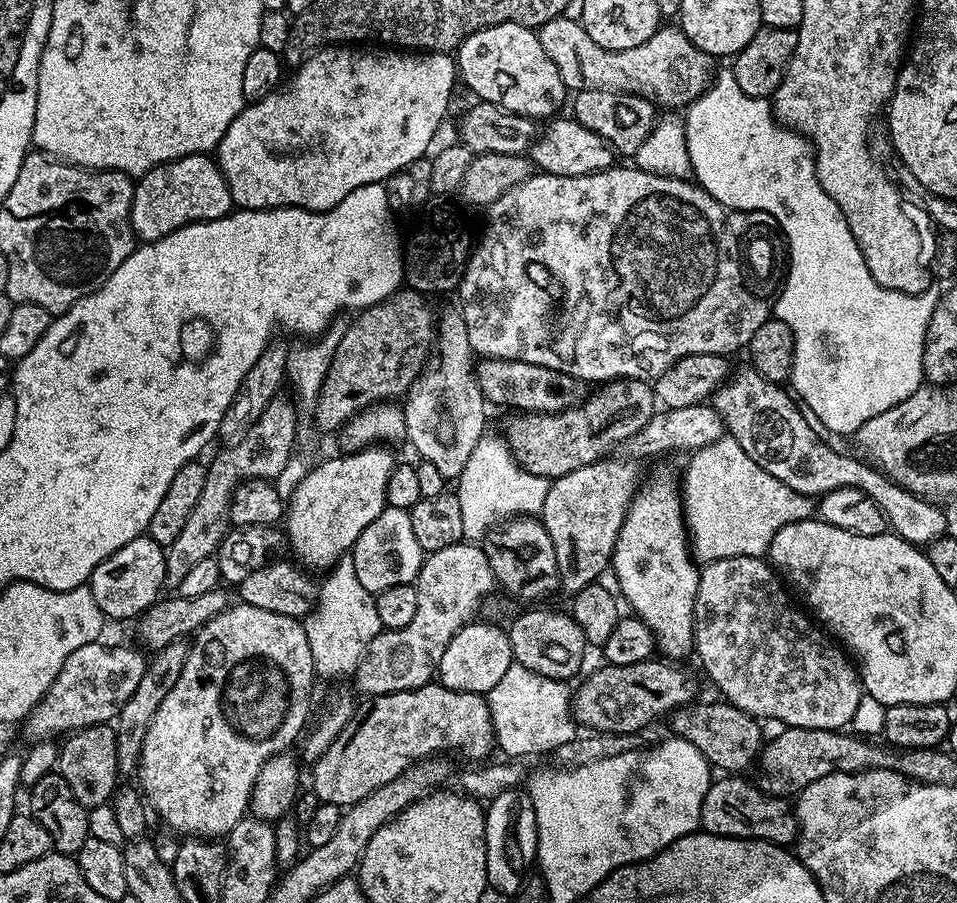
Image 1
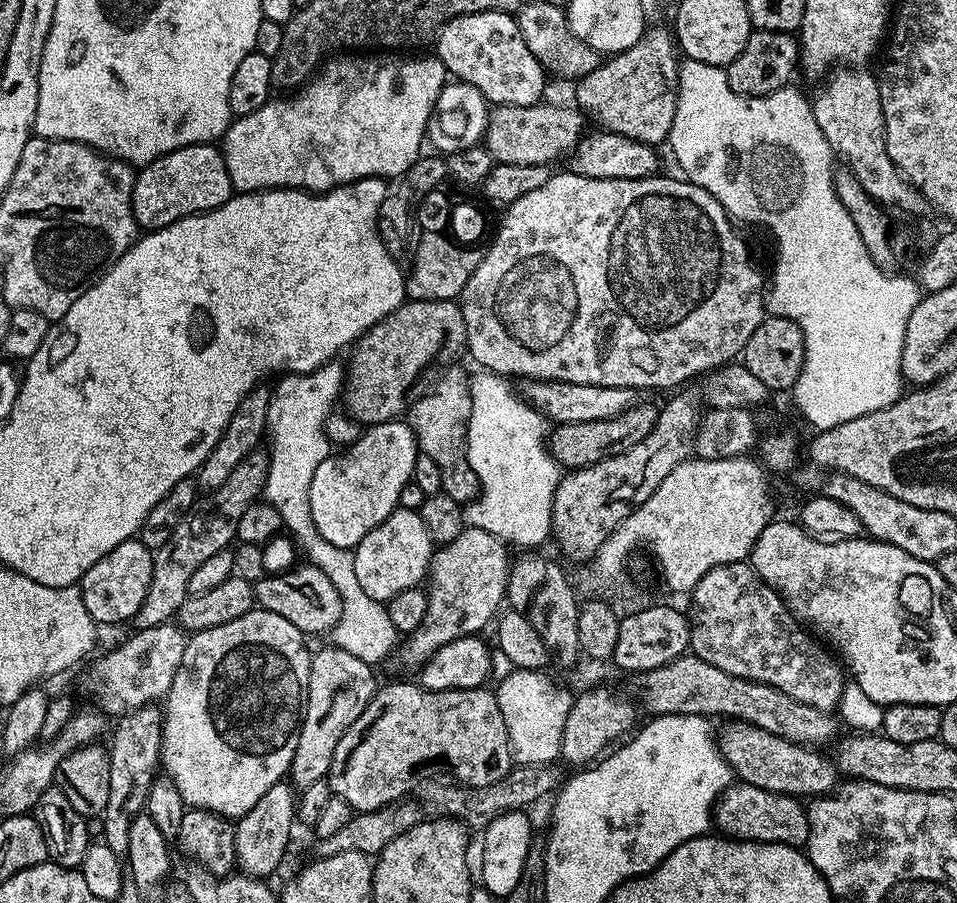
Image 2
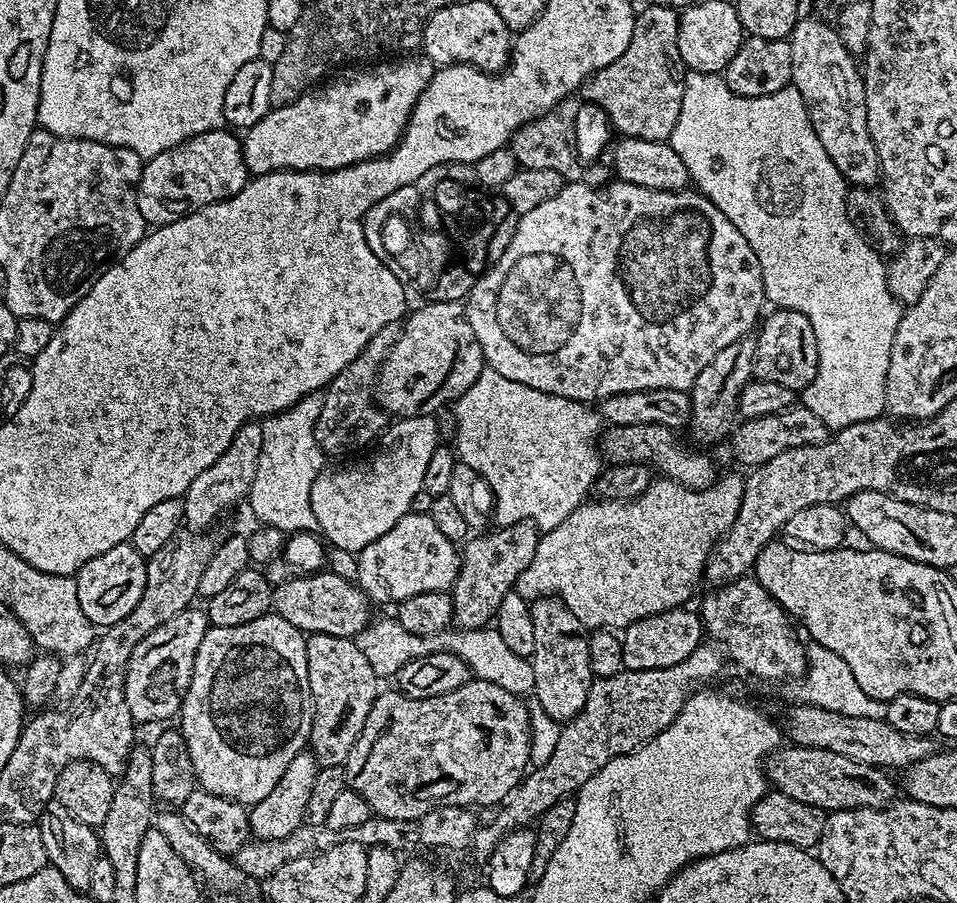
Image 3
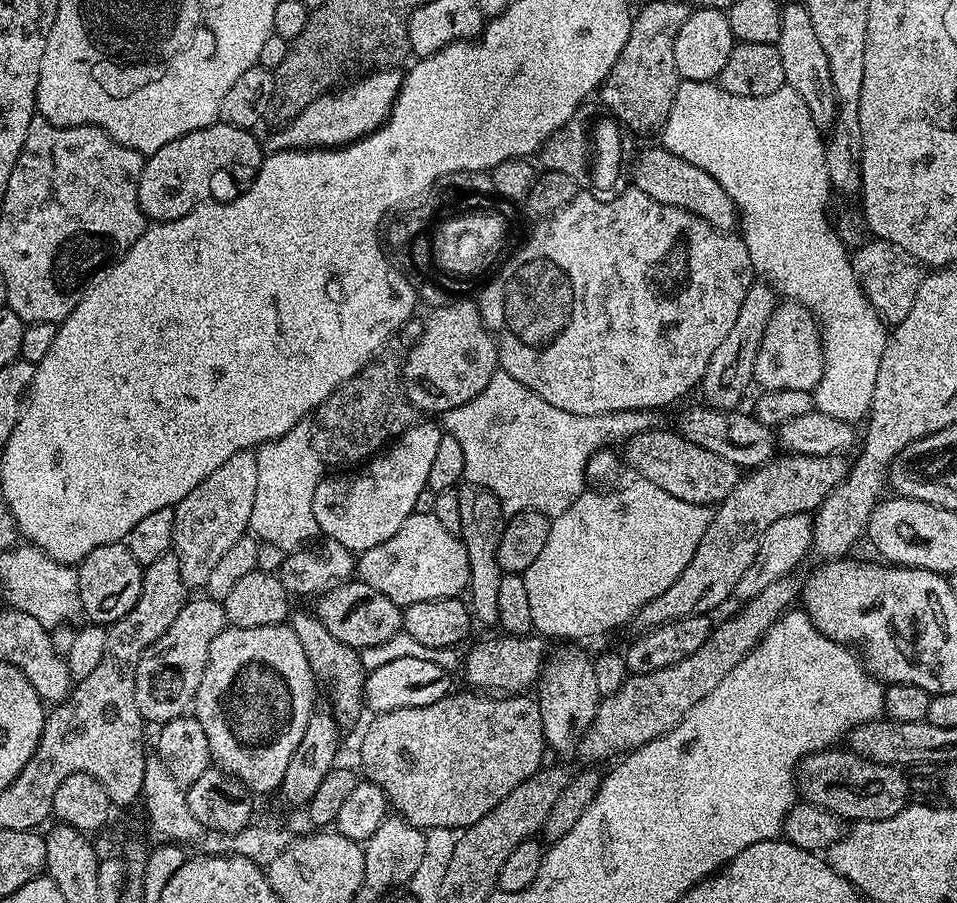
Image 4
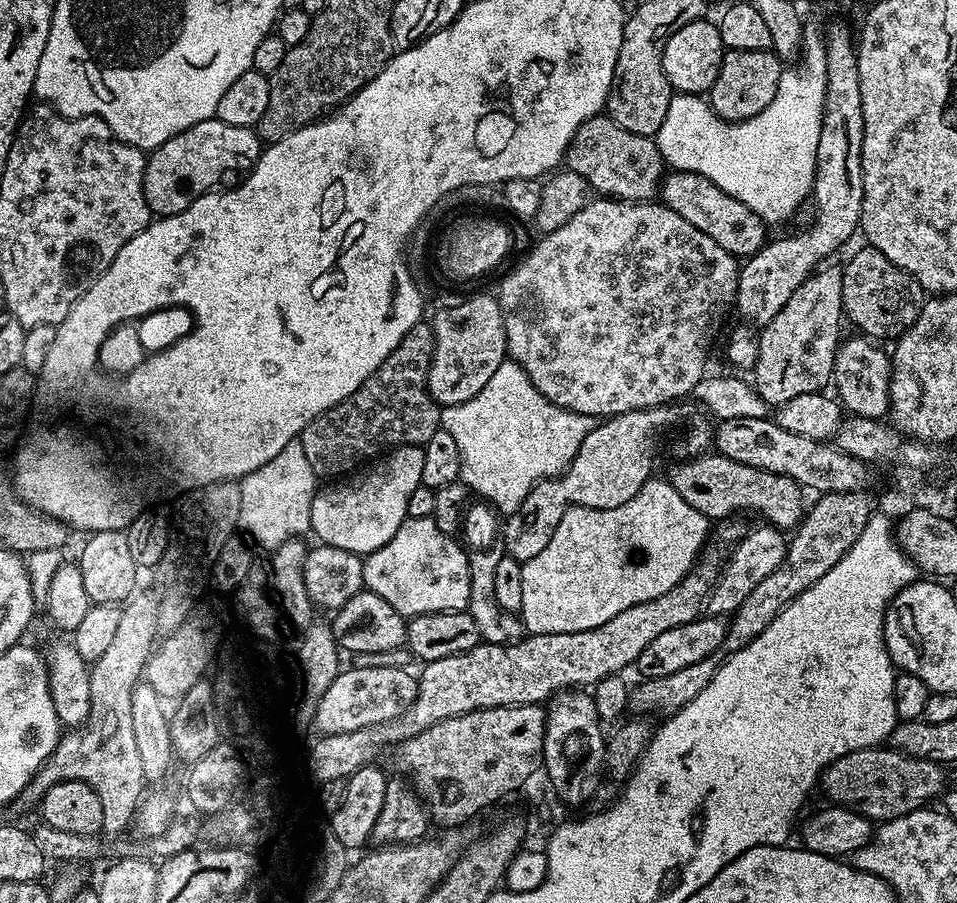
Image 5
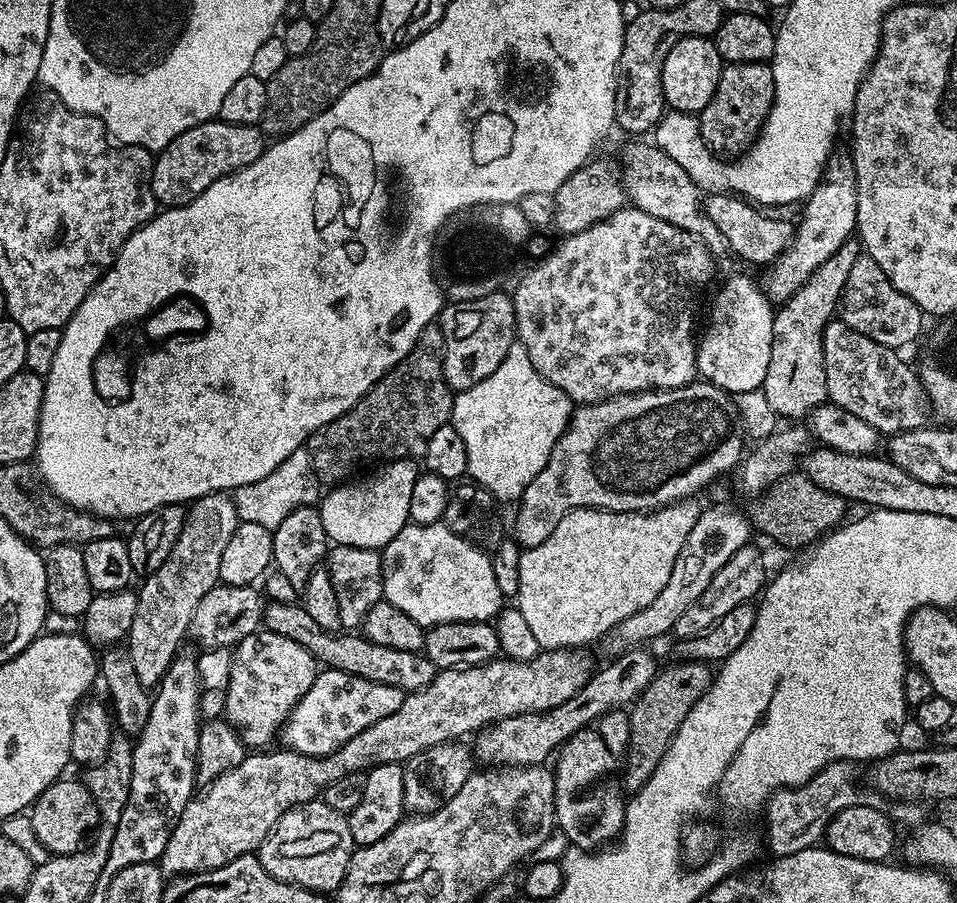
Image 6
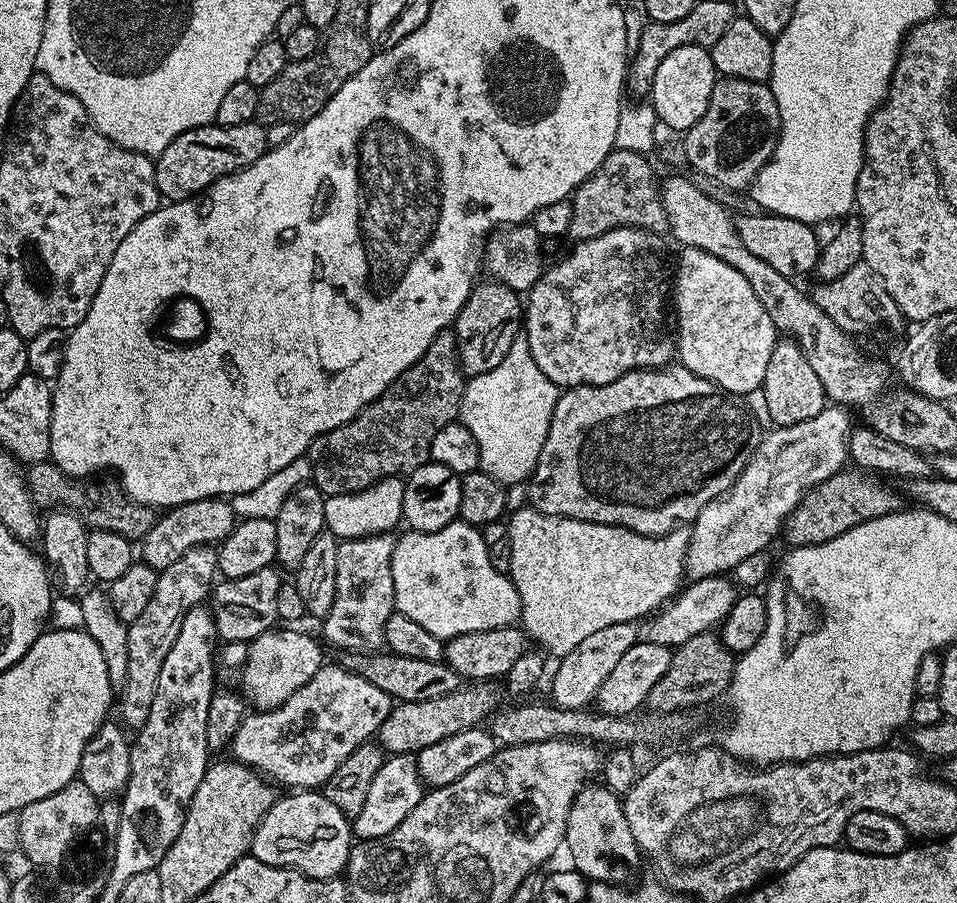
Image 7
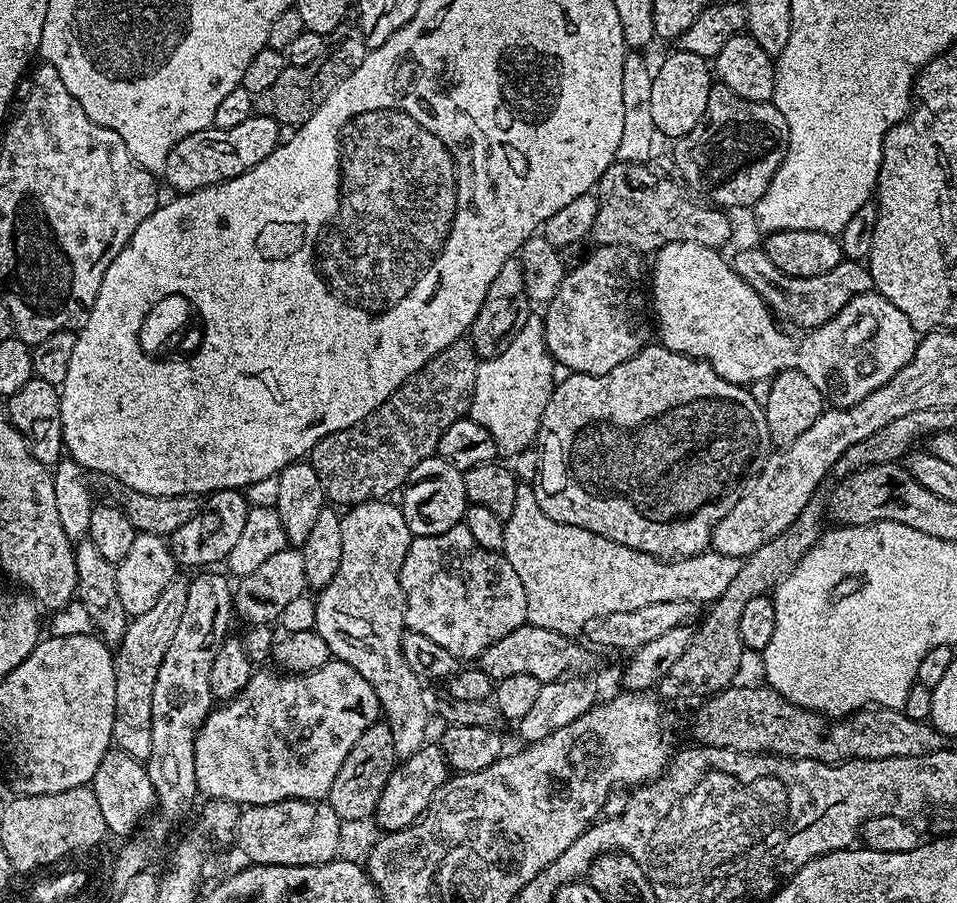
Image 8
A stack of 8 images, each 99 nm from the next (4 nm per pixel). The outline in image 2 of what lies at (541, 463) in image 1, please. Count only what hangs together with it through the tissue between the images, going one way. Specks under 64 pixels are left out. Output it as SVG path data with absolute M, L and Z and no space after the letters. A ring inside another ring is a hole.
M641 402L626 410L626 414L618 414L618 418L602 418L602 422L556 424L550 432L552 457L565 469L575 470L622 454L630 450L630 446L638 446L638 442L642 442L646 434L654 430L657 411L657 405Z

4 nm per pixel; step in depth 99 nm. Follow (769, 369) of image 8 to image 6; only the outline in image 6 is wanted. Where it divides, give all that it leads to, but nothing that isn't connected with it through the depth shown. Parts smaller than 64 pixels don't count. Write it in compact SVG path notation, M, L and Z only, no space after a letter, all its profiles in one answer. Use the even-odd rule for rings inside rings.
M732 276L716 292L712 300L712 313L708 325L703 325L696 345L696 371L707 383L721 388L729 394L754 392L763 389L766 366L770 366L770 346L772 345L773 305L764 295L761 285L748 276Z

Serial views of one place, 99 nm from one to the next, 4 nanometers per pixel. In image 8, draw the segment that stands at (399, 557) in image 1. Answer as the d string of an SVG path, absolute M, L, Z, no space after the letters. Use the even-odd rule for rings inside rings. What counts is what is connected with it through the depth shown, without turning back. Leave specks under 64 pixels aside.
M463 522L455 524L446 534L433 536L417 536L410 542L410 550L406 550L406 562L402 562L400 581L404 591L404 626L407 631L426 634L438 646L450 650L462 662L479 661L482 650L498 638L506 638L510 630L518 630L518 626L526 623L526 590L522 586L522 578L514 574L514 566L503 554L487 552L478 542L474 542L474 534Z

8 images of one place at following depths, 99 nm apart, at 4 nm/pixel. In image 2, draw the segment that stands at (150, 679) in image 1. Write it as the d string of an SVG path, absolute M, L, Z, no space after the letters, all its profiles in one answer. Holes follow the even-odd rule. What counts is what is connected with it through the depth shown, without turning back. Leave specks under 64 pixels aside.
M151 703L128 713L127 716L119 717L111 729L111 736L112 744L110 743L108 748L110 799L106 802L106 810L102 817L102 840L110 846L114 854L123 857L130 846L130 822L134 822L134 818L145 811L150 786L157 780L158 769L161 767L160 747L164 737L161 709L155 703Z

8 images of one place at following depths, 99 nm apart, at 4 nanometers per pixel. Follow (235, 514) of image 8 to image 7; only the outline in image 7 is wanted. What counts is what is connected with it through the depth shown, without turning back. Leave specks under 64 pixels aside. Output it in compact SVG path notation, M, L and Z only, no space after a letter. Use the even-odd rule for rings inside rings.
M224 498L195 500L180 504L177 508L169 508L157 515L154 526L150 526L150 532L139 541L139 559L157 570L169 568L178 562L178 558L182 558L182 554L186 554L186 550L194 550L203 544L219 545L232 533L237 523L238 518L232 512L231 503Z

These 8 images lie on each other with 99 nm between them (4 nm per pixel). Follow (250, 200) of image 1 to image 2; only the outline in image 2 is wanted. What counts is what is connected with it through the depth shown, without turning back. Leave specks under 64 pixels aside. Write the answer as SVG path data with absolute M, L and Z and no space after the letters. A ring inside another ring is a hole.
M340 54L329 59L301 87L293 91L285 100L269 99L253 113L245 116L237 116L229 124L227 132L222 137L222 151L226 170L230 174L230 182L237 193L265 192L267 188L303 188L305 192L329 192L332 188L339 188L342 184L352 184L356 180L365 180L371 176L381 178L399 178L410 170L410 166L422 155L420 147L426 144L426 133L429 124L432 123L432 113L436 111L438 94L449 83L450 77L444 64L434 54L428 56L412 56L416 54Z

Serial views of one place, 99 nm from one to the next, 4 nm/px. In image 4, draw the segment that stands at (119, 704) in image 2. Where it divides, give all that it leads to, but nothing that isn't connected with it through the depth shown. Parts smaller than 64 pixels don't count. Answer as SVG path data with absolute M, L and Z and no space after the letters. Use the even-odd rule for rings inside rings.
M211 598L203 599L189 599L178 618L174 618L170 630L158 637L138 662L136 701L145 721L156 720L157 725L165 724L167 720L185 715L193 707L202 674L208 665L210 642L214 642L226 627L223 603Z

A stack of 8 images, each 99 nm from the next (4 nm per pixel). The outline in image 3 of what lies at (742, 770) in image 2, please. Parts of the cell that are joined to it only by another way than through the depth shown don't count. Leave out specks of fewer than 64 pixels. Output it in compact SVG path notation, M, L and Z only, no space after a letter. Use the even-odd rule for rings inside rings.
M781 746L765 760L764 775L775 791L825 813L851 808L887 808L897 795L888 777L891 775L885 769L859 764L854 758L842 758L842 754L834 754L834 750Z

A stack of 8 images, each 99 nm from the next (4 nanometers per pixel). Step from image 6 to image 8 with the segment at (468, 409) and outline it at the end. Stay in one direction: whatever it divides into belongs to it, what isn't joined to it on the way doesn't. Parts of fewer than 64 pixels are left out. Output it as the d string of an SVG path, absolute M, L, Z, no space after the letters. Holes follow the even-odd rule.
M529 314L526 326L514 334L510 346L506 346L502 354L477 363L470 418L478 422L478 426L486 426L486 430L490 430L501 453L518 453L537 443L542 414L554 387L552 368L554 361L548 353L544 317L540 314Z

